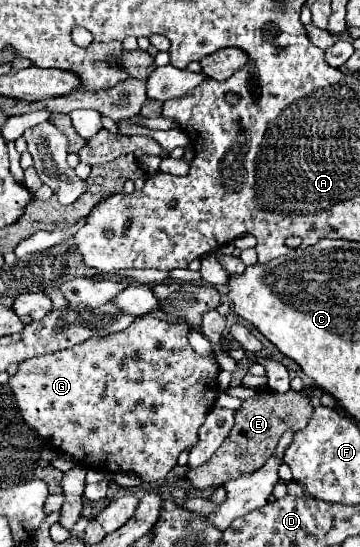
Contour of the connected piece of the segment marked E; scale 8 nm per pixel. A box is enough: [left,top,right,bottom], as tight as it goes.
[187,389,313,489]

